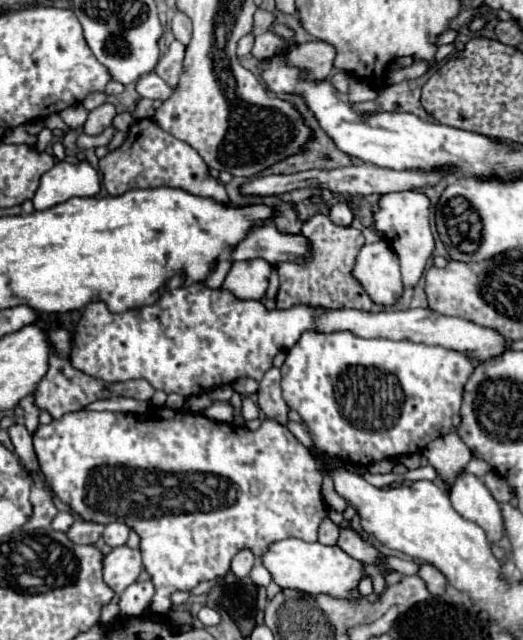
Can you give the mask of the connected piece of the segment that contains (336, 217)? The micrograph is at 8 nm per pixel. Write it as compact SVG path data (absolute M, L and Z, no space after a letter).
M337 202L331 206L331 214L329 214L331 222L339 224L339 226L349 226L353 220L353 212L345 202Z

